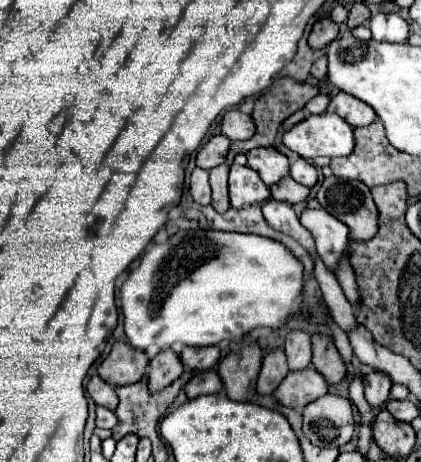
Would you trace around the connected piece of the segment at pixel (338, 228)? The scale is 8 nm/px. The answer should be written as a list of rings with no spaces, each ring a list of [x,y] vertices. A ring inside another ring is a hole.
[[[305,209],[301,213],[301,223],[313,235],[317,253],[325,267],[335,273],[337,263],[341,263],[341,257],[349,245],[349,227],[325,209]]]

